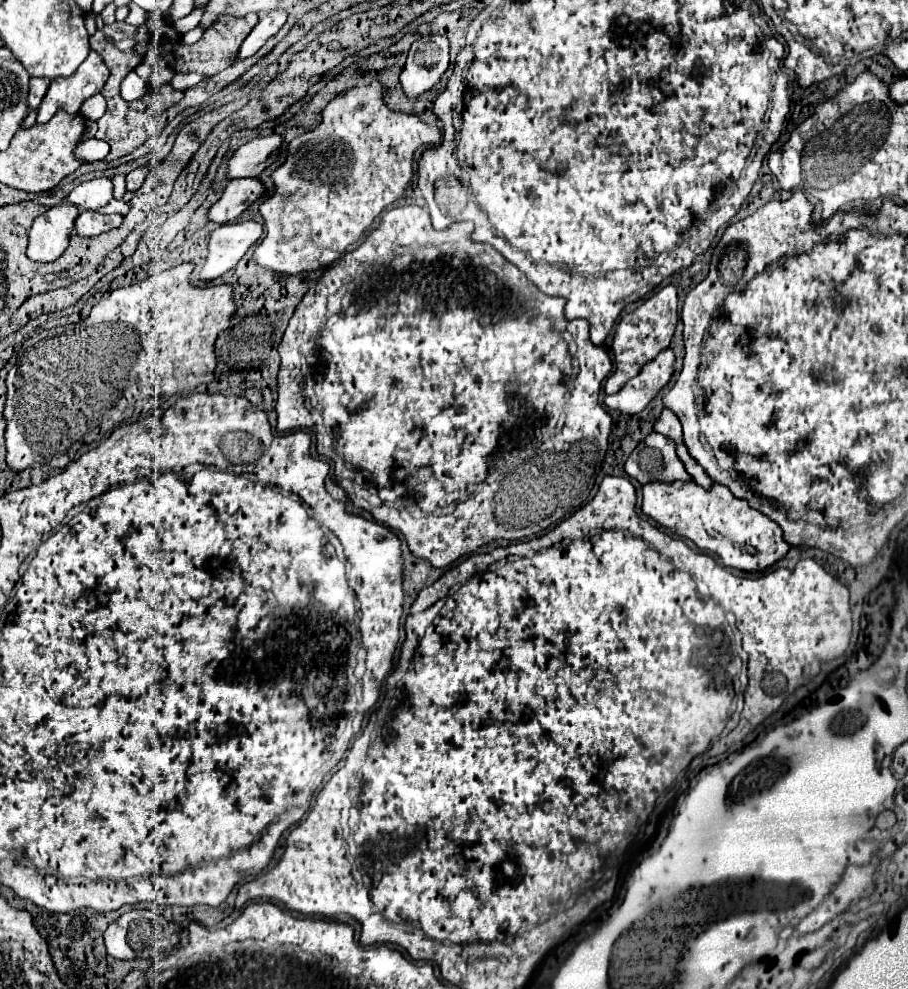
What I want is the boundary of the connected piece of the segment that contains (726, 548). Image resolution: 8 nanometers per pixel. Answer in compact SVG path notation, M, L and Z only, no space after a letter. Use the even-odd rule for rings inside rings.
M651 483L643 487L643 513L663 527L671 529L679 537L691 539L699 549L717 555L724 566L735 567L741 571L765 571L773 563L785 557L791 545L783 539L781 527L771 521L761 511L749 507L745 499L737 499L731 491L719 483L715 483L709 491L695 483ZM735 541L753 545L757 555L749 555L747 551L735 547Z

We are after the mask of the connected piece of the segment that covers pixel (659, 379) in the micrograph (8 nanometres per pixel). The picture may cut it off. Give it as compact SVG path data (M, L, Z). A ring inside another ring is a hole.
M671 349L661 351L649 365L641 369L637 377L633 377L625 387L613 397L605 397L605 405L609 409L619 409L625 415L641 413L647 403L669 383L675 371L675 353Z

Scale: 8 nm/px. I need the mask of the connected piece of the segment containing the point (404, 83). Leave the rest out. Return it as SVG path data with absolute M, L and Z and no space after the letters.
M423 35L409 49L407 63L399 77L401 87L407 93L407 97L415 99L419 93L431 89L441 79L441 75L447 71L447 67L449 67L449 39L445 35Z

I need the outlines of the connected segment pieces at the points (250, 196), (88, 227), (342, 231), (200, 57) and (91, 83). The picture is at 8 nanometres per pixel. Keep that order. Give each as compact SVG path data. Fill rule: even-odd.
M231 179L225 187L221 199L211 205L207 211L207 219L219 225L235 221L259 195L263 193L263 185L259 179Z
M83 211L75 221L75 231L83 237L93 237L113 227L119 227L123 215L105 215L99 211Z
M371 79L371 83L367 85L355 85L351 89L347 89L345 93L337 95L335 99L331 99L323 111L321 111L321 123L313 129L313 131L307 131L303 133L299 139L293 139L289 143L289 149L287 149L287 159L281 167L277 167L273 173L271 173L271 179L273 179L273 185L275 185L275 195L271 195L265 203L261 203L259 207L259 213L261 217L265 219L265 239L261 241L261 245L255 249L253 253L253 261L267 269L267 271L273 271L273 273L279 273L279 275L299 275L299 273L305 273L305 271L317 271L317 269L325 269L327 265L331 265L333 261L337 261L339 257L345 255L345 251L359 243L365 233L371 229L373 221L379 217L379 213L383 211L383 207L399 201L403 195L405 195L405 189L413 177L413 155L419 147L433 147L433 145L439 145L441 141L441 133L437 127L431 127L427 125L419 115L411 115L411 113L401 113L401 111L393 111L385 105L385 99L389 97L387 93L387 87L379 81L379 79Z
M249 13L245 17L221 15L221 19L217 19L217 23L213 23L213 27L207 27L203 37L193 45L185 45L181 35L175 31L173 23L165 21L165 23L159 23L159 33L161 35L157 35L159 41L155 43L155 47L163 55L167 65L173 67L175 73L201 73L205 77L211 77L211 75L221 73L223 69L227 69L235 61L241 43L251 33L251 29L257 25L257 21L259 21L257 13Z
M90 50L88 57L77 67L69 79L53 79L51 87L39 105L37 123L49 121L59 107L73 113L79 111L83 101L99 93L109 79L109 69L105 67L102 57Z

